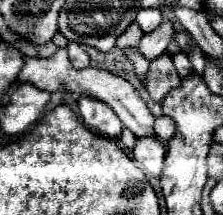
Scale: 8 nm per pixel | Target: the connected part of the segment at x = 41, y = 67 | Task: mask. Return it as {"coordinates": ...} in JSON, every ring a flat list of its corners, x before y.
{"coordinates":[[67,47,57,49,57,53,55,53,53,57,49,57,49,59,29,57,29,61,25,61,25,69,21,69,21,77,17,77,17,81,29,81,29,83,37,85,39,89,45,89,45,91,51,91,51,93,65,89,65,91,73,91,73,93,79,93,79,95,87,95,87,97,99,99,99,101,107,103,107,105,119,115,121,123,123,123,129,131,133,131,137,137,155,137,155,139,159,139,159,137,155,135,155,131,153,131,153,123,155,123,157,117,149,111,149,107,145,105,145,101,139,97,137,89,135,89,127,79,123,79,123,77,119,77,119,75,115,75,115,73,111,73,111,71,97,69,97,67,87,67,87,69,75,69,75,67,71,67,69,57,67,57]]}

